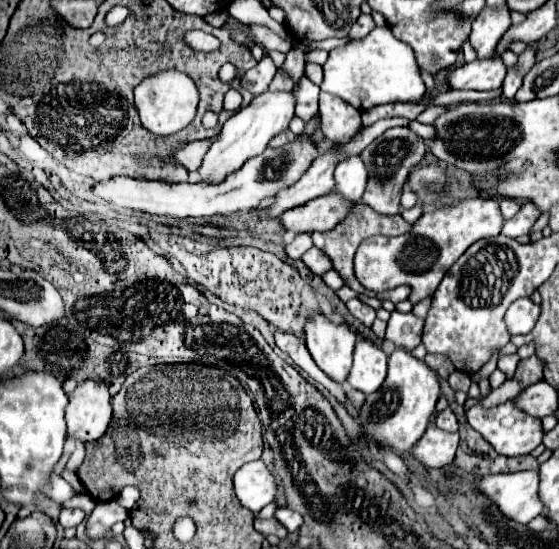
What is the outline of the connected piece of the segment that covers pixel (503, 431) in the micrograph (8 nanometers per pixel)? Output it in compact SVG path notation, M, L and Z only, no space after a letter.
M511 401L497 405L497 407L491 407L491 409L481 409L479 403L475 403L473 407L467 409L467 421L475 431L479 431L493 445L493 449L497 453L507 455L507 457L527 455L537 445L541 445L541 439L543 439L541 419L527 417L525 413L519 413L519 409L515 409L515 405L511 405Z

